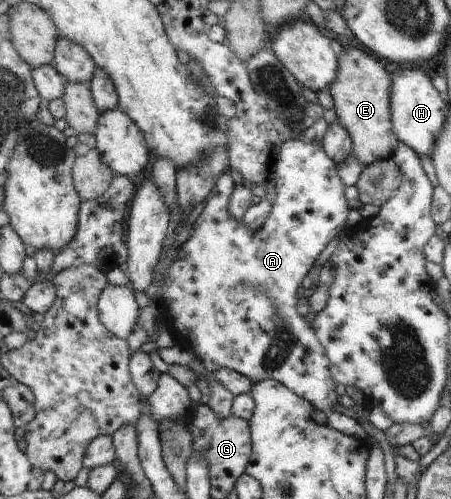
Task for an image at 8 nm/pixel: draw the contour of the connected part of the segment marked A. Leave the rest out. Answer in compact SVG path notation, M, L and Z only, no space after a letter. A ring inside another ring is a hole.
M292 140L283 141L278 149L277 159L274 163L274 177L275 177L275 192L276 195L273 199L270 213L266 217L266 221L262 223L260 229L256 231L248 231L248 224L244 221L236 219L236 215L232 215L229 210L228 198L234 191L236 182L232 179L232 173L224 173L222 177L219 177L220 181L216 184L213 189L212 197L207 201L205 208L201 211L201 214L197 217L197 220L193 223L191 229L191 236L189 239L182 244L175 254L175 258L172 262L167 262L165 269L163 270L163 277L161 280L160 289L162 290L162 300L166 305L166 311L162 320L167 321L168 327L171 330L176 343L180 347L185 347L191 350L191 352L197 357L197 359L204 363L205 369L210 372L214 372L222 367L233 369L234 371L240 372L243 376L248 376L251 383L254 385L264 380L276 380L283 383L284 387L291 389L296 395L302 396L308 401L315 409L318 409L325 413L326 421L328 426L348 437L355 437L359 440L365 440L367 434L364 432L360 424L351 417L344 416L334 410L336 401L336 393L334 393L334 381L330 379L330 363L324 355L324 349L320 347L320 343L316 341L316 335L310 327L306 327L304 323L304 317L296 313L296 289L298 289L298 283L300 279L304 277L306 271L314 269L315 260L317 255L328 245L330 239L334 239L338 236L343 229L345 229L344 221L346 221L346 215L349 211L346 200L344 199L344 188L345 185L340 183L338 174L336 171L335 163L328 159L327 155L324 155L321 144L319 141L312 140L310 142Z

